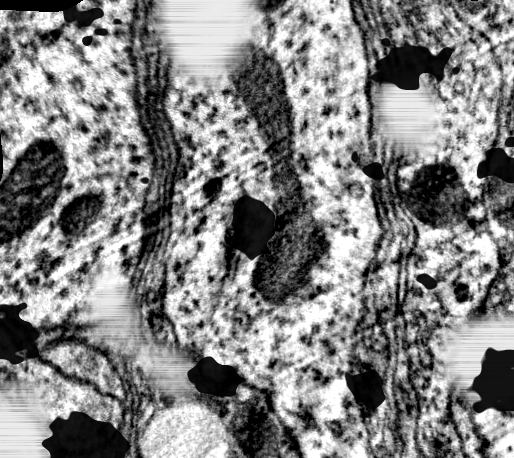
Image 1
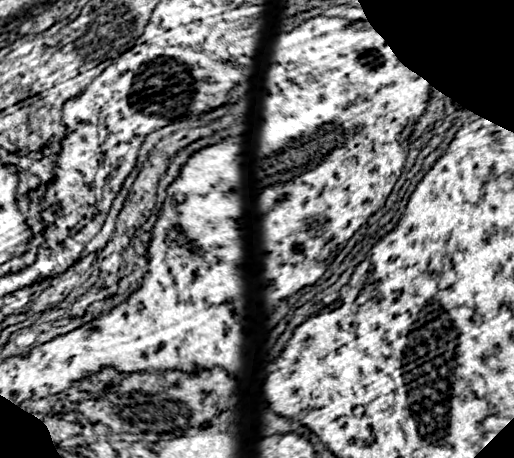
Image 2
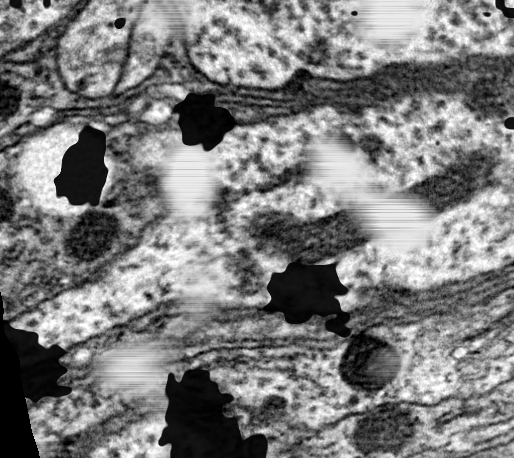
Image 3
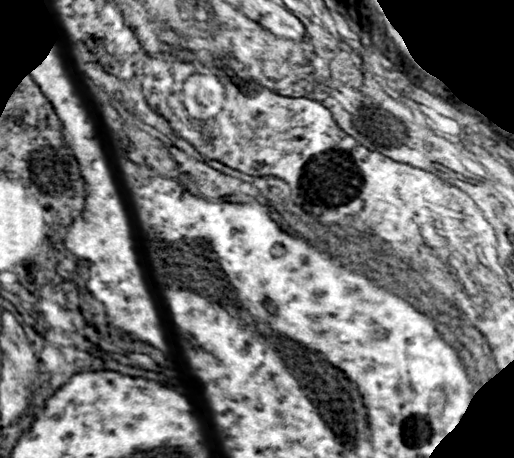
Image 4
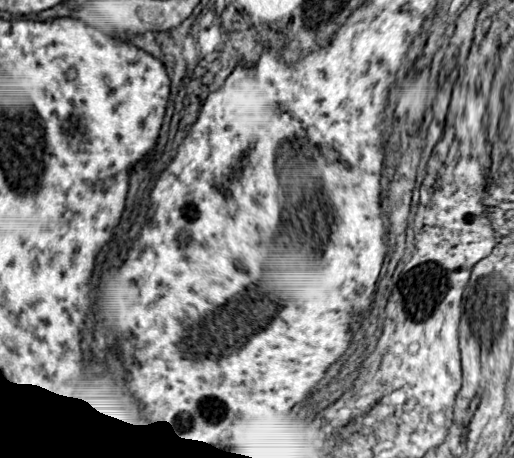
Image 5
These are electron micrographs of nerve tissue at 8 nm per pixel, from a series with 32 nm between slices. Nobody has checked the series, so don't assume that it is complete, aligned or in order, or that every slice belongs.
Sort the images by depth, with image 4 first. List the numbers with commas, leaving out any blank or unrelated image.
4, 1, 5, 3, 2

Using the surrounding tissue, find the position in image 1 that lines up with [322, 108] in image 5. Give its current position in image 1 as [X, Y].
[286, 329]

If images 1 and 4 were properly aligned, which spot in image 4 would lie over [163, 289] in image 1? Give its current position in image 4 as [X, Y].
[139, 336]

